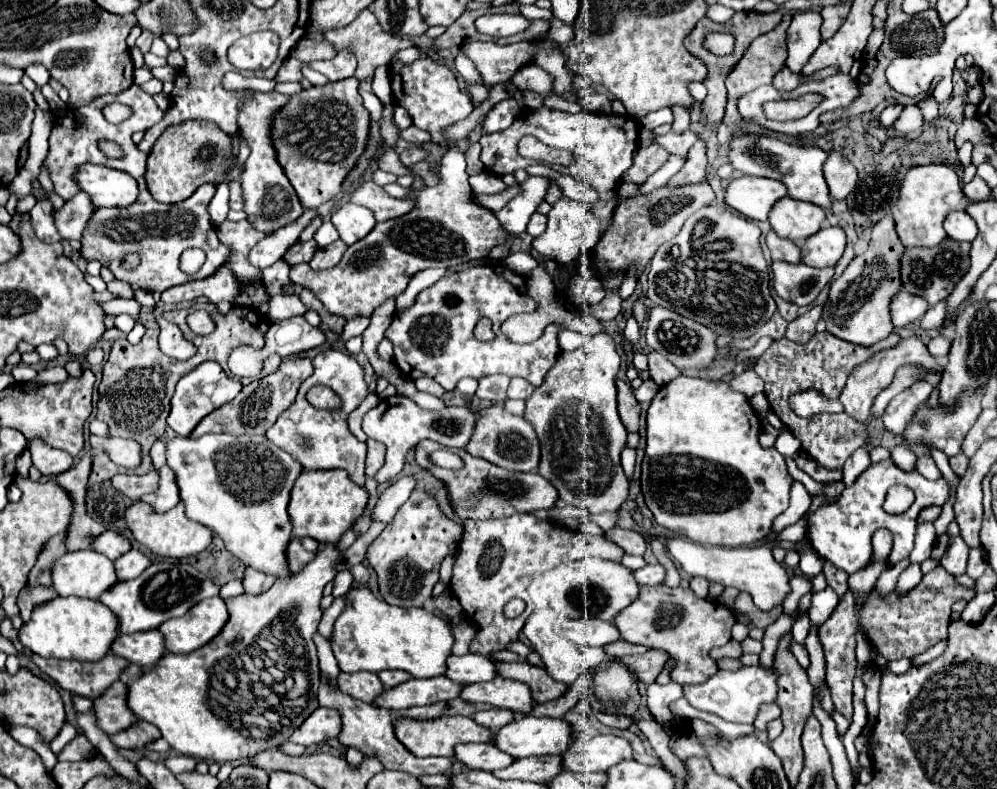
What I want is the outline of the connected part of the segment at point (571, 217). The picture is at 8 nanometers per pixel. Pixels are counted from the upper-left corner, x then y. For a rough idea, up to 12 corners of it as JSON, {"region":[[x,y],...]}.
{"region":[[560,197],[532,241],[566,265],[602,239],[590,205]]}

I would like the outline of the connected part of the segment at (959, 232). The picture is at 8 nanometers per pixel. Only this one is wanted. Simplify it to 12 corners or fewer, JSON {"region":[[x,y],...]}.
{"region":[[966,211],[948,213],[948,237],[972,241],[978,233]]}

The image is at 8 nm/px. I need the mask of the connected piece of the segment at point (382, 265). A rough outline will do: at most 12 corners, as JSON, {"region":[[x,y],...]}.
{"region":[[464,149],[434,187],[376,223],[332,271],[294,267],[346,319],[372,315],[410,277],[488,257],[508,239],[470,199]]}

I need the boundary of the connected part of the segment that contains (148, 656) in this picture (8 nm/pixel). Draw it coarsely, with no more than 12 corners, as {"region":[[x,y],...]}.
{"region":[[160,631],[118,635],[110,651],[140,667],[164,655]]}

